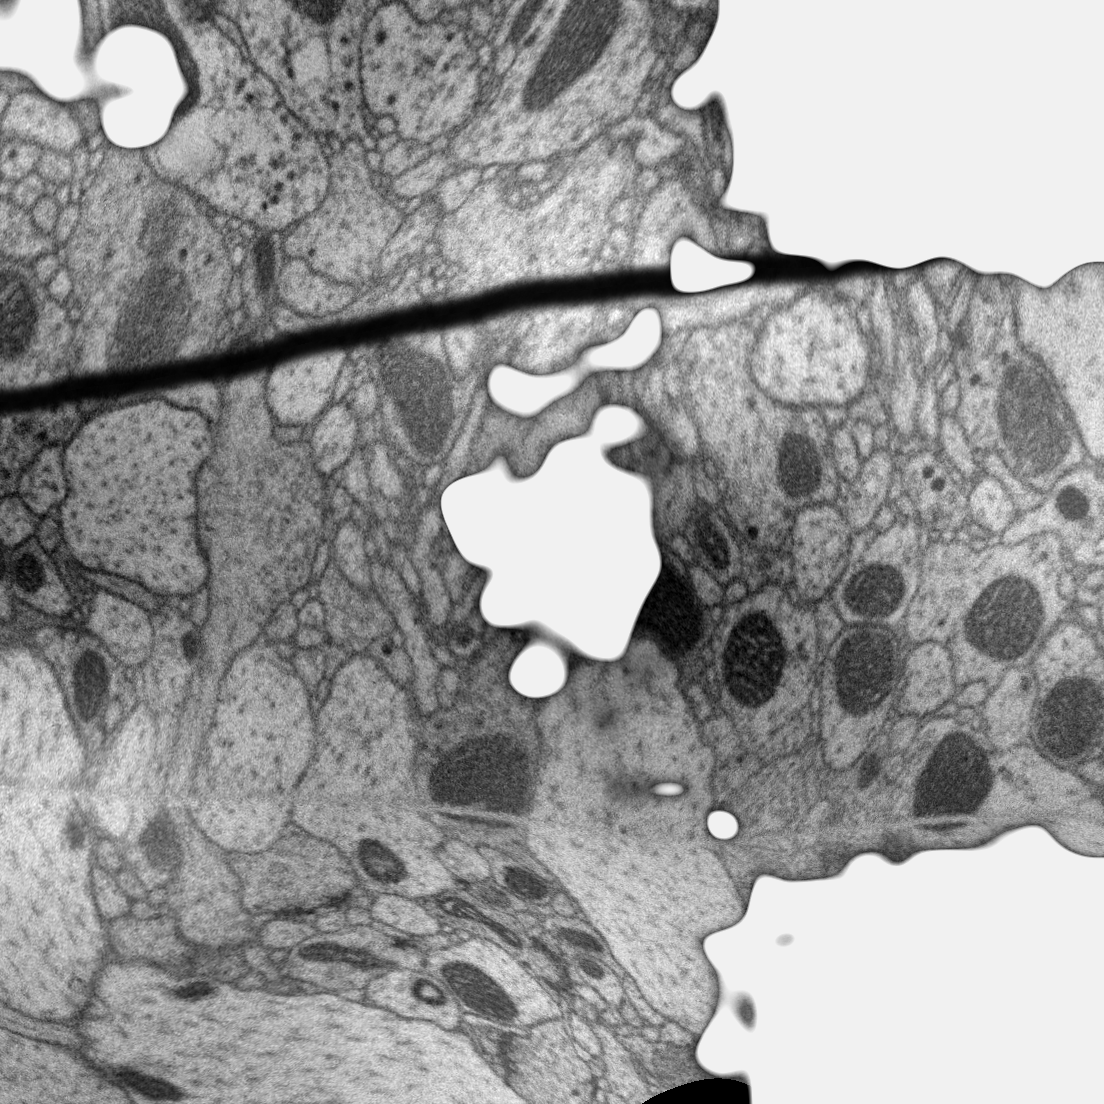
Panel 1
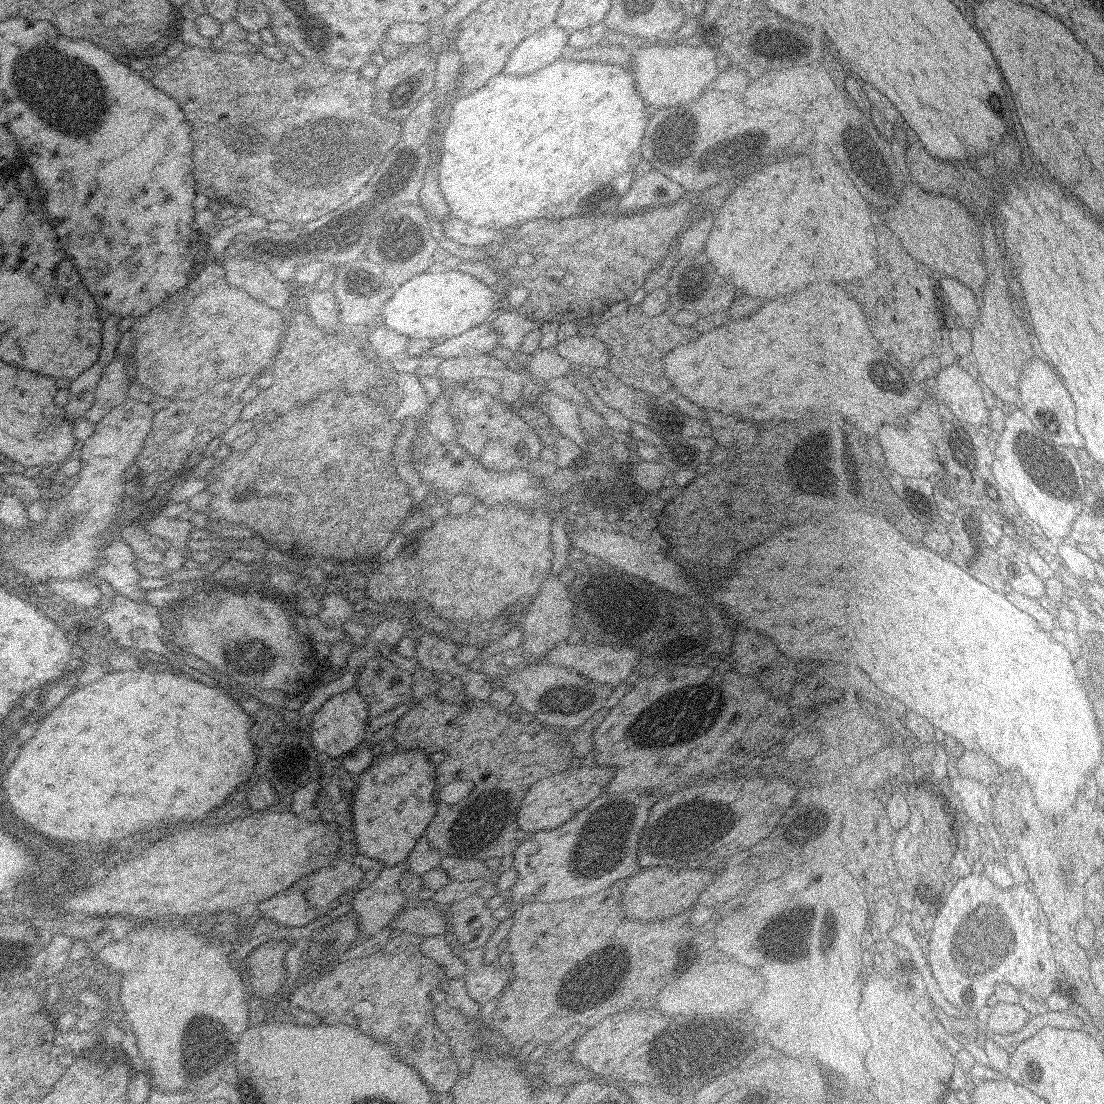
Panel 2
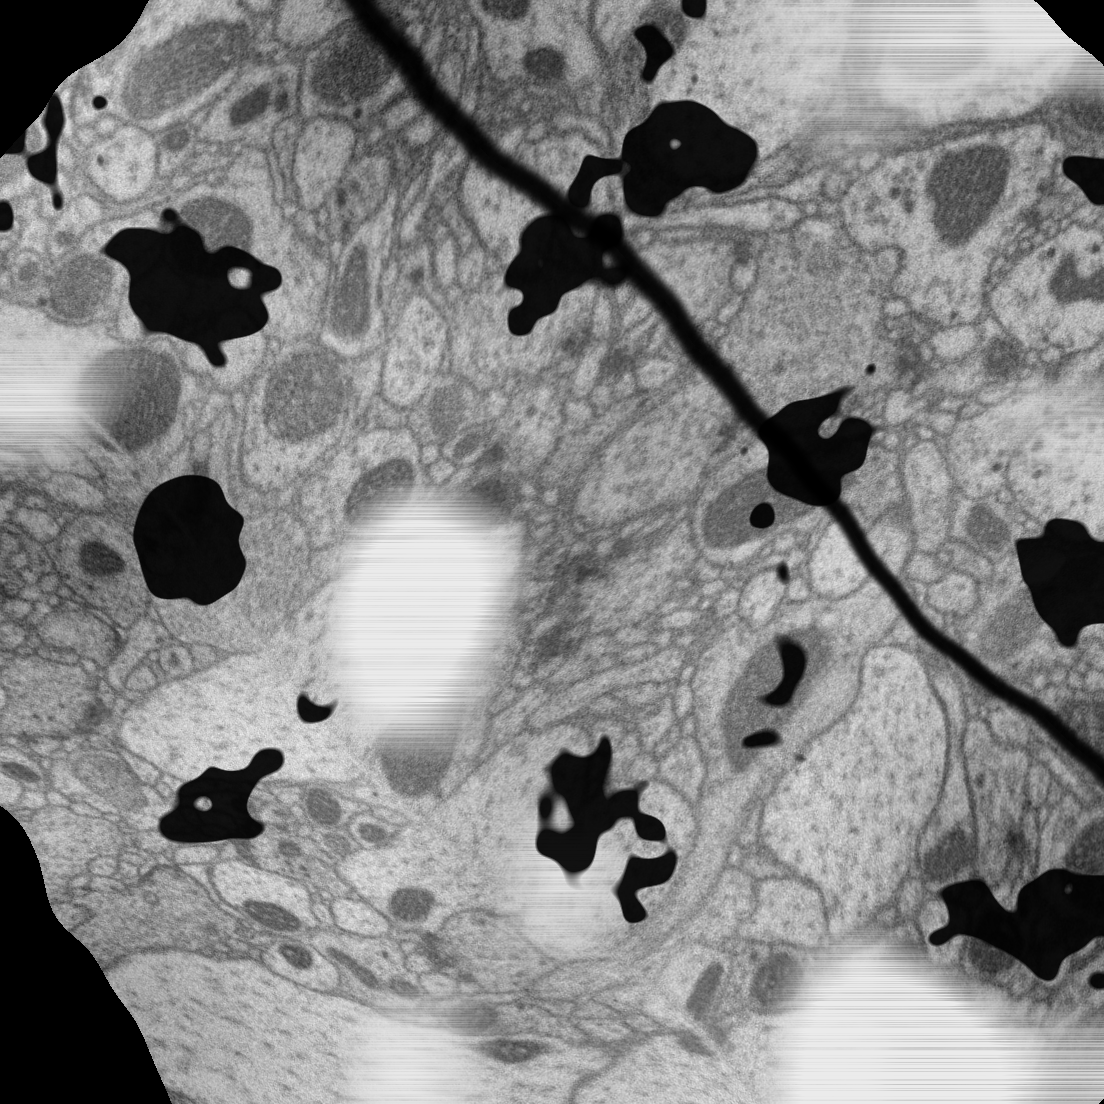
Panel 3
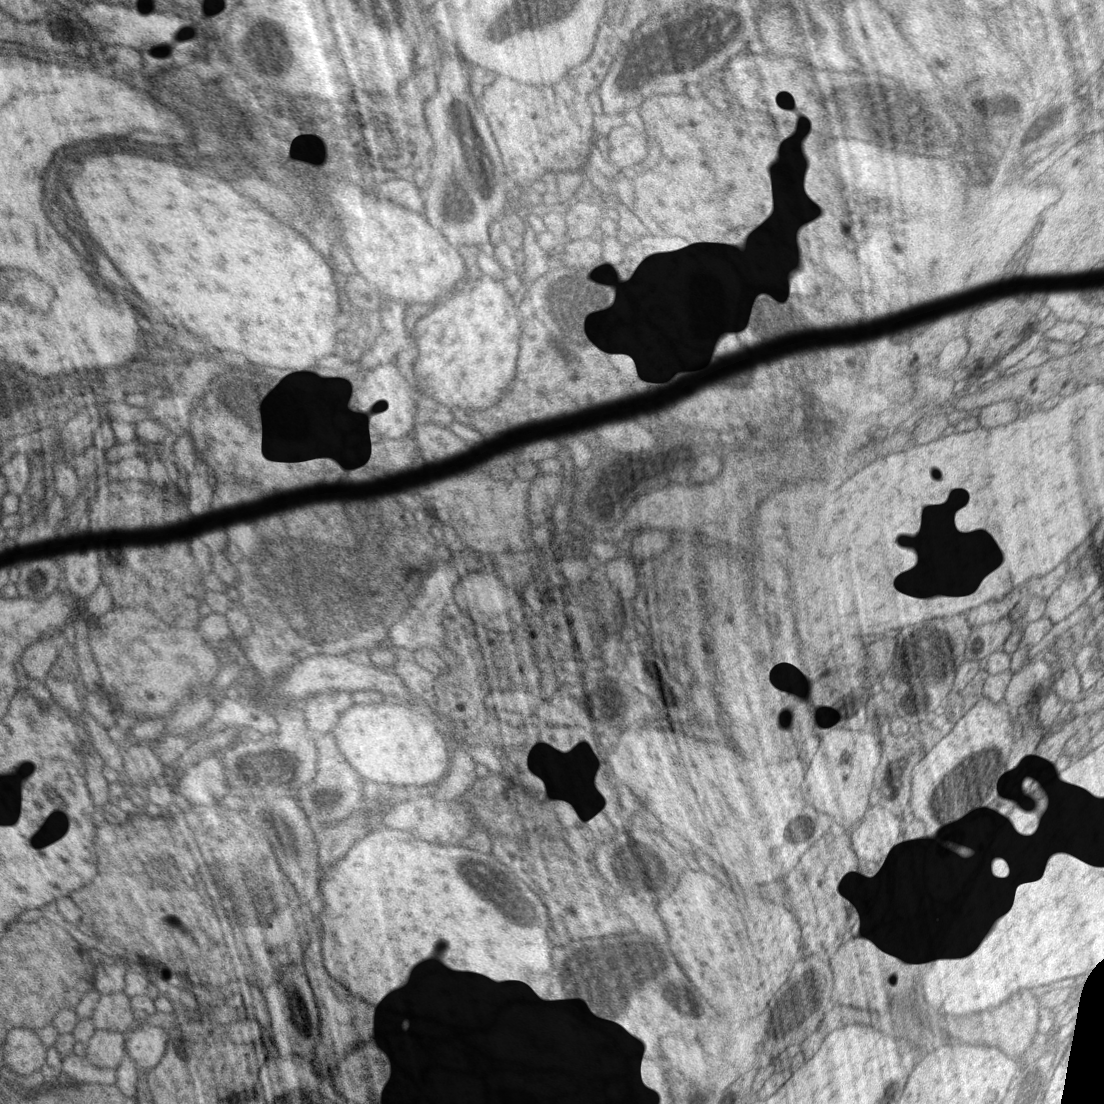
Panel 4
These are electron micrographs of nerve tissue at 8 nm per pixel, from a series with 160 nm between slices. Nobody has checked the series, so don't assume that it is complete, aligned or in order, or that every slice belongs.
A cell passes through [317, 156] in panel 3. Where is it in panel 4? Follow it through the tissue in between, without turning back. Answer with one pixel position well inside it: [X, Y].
[627, 147]

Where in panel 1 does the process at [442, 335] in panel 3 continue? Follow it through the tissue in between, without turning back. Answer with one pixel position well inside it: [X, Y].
[819, 545]

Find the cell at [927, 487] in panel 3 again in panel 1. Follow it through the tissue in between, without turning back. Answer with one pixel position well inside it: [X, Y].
[308, 293]

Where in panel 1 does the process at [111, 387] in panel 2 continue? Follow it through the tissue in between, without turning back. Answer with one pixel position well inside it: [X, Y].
[405, 154]

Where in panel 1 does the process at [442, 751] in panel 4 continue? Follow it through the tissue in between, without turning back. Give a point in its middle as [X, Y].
[303, 379]

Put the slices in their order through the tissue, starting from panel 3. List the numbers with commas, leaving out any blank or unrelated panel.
3, 1, 2, 4

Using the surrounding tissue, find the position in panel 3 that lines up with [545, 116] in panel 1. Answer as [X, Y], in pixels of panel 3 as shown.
[918, 273]

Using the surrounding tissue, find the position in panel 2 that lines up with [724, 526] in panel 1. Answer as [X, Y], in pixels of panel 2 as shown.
[535, 729]

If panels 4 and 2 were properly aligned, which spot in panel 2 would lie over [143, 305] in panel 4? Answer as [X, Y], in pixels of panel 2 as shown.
[113, 679]

